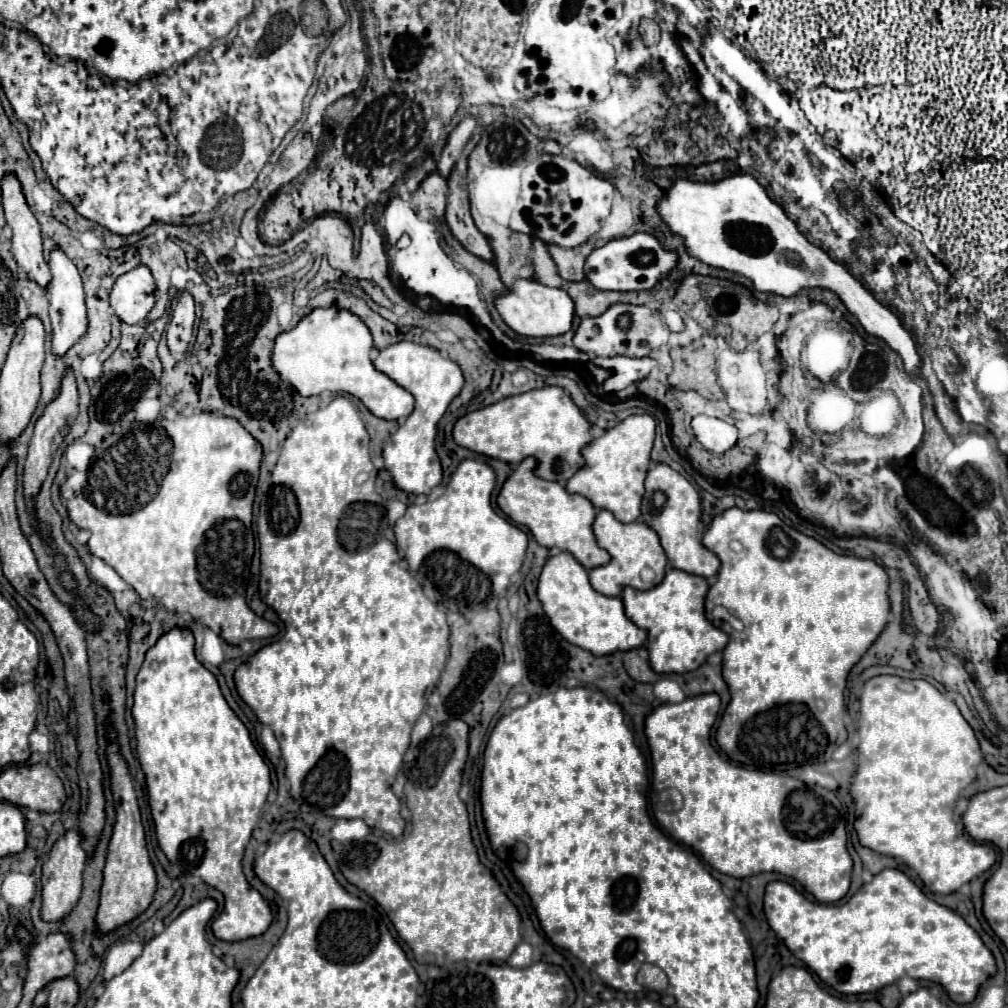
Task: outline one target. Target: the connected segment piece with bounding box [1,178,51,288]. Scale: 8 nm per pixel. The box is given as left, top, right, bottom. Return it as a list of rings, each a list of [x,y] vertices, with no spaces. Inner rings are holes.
[[[5,178],[3,182],[3,208],[5,208],[5,218],[7,224],[13,230],[13,258],[19,264],[19,268],[27,274],[29,280],[33,280],[35,284],[39,284],[41,288],[47,288],[51,282],[51,272],[49,272],[49,264],[43,258],[43,246],[41,246],[41,230],[39,230],[39,222],[33,216],[33,212],[29,210],[25,196],[21,192],[21,184],[17,182],[17,178]]]

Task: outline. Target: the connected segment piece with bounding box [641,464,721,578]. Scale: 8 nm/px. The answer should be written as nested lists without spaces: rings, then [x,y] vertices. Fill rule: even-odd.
[[[653,464],[645,478],[645,498],[643,498],[643,516],[641,520],[649,524],[661,538],[661,546],[669,558],[669,564],[677,570],[685,570],[695,576],[715,576],[721,568],[717,554],[707,550],[699,538],[699,520],[701,520],[701,496],[679,472],[667,464]]]

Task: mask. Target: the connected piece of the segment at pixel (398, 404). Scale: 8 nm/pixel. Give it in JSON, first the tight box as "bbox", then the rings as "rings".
{"bbox":[273,306,413,420],"rings":[[[337,306],[317,308],[305,316],[293,330],[277,336],[273,350],[273,368],[299,394],[313,396],[323,392],[347,392],[359,398],[375,416],[385,420],[407,418],[413,412],[413,394],[395,380],[375,370],[371,360],[373,336],[367,324],[351,310]]]}

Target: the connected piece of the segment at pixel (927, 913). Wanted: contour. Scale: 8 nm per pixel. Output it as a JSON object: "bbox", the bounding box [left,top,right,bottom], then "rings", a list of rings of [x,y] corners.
{"bbox":[763,868,997,1004],"rings":[[[887,868],[887,870],[879,872],[869,884],[863,884],[861,890],[859,890],[849,902],[845,902],[845,904],[821,904],[821,902],[809,900],[807,896],[803,896],[801,892],[797,892],[797,890],[795,890],[791,884],[787,884],[787,882],[771,882],[771,884],[767,886],[767,890],[765,890],[765,904],[763,904],[763,906],[765,906],[765,914],[767,914],[767,920],[769,920],[769,926],[771,926],[771,928],[775,930],[775,934],[787,944],[787,948],[789,948],[799,960],[803,960],[825,984],[829,984],[831,988],[835,988],[835,990],[841,992],[841,994],[867,994],[867,992],[877,992],[877,990],[881,990],[883,986],[889,986],[889,984],[897,982],[899,978],[909,976],[909,978],[915,978],[915,980],[931,980],[931,982],[937,982],[937,984],[941,984],[941,986],[947,990],[947,994],[951,996],[953,1002],[957,1002],[957,1004],[969,1004],[969,1002],[975,1000],[975,996],[977,996],[977,992],[979,992],[979,988],[981,988],[981,984],[997,972],[995,958],[993,958],[991,950],[983,944],[983,940],[979,938],[979,934],[977,934],[957,912],[953,912],[953,910],[949,910],[947,906],[941,906],[941,904],[937,904],[935,900],[927,898],[915,882],[911,882],[901,870],[895,870],[895,868]]]}

